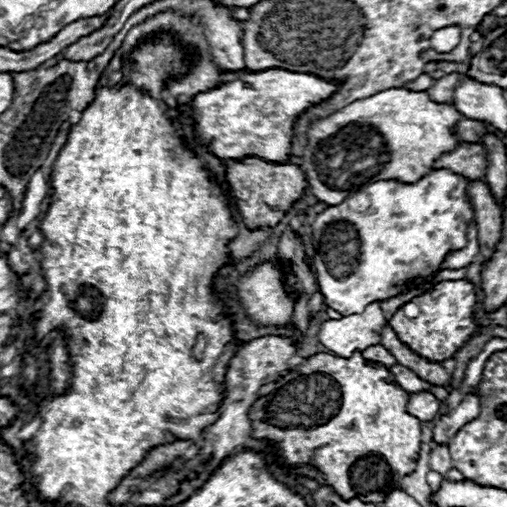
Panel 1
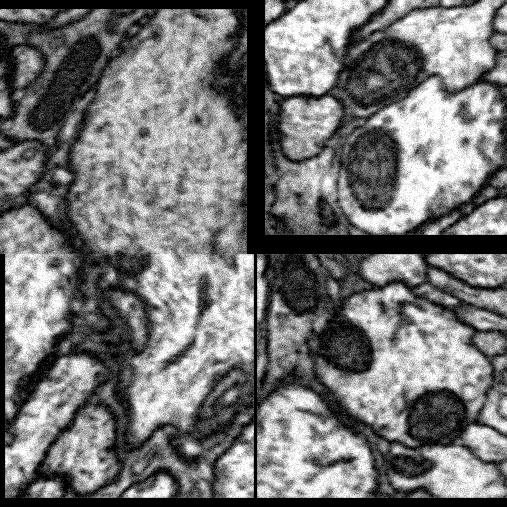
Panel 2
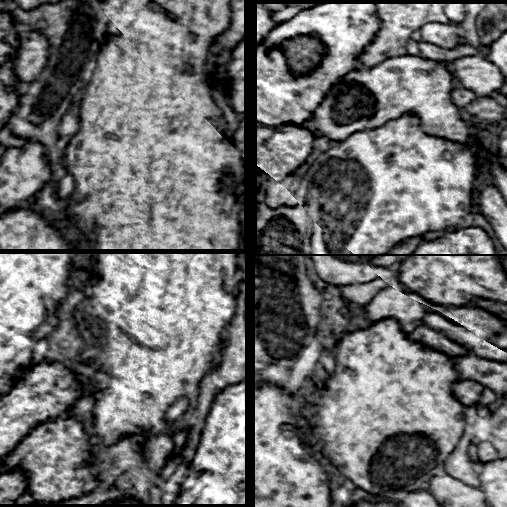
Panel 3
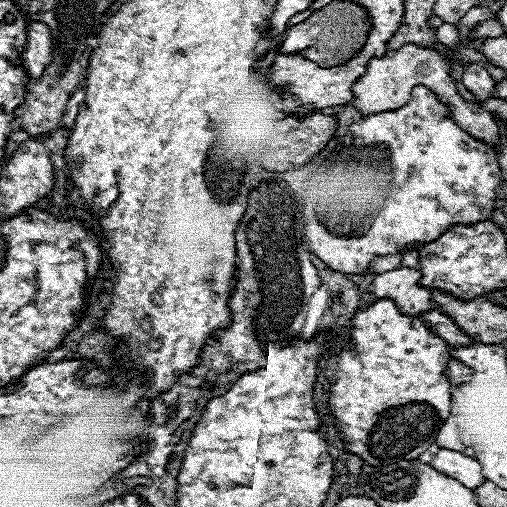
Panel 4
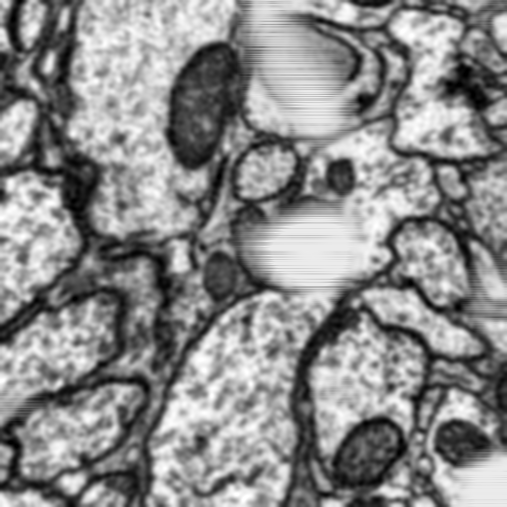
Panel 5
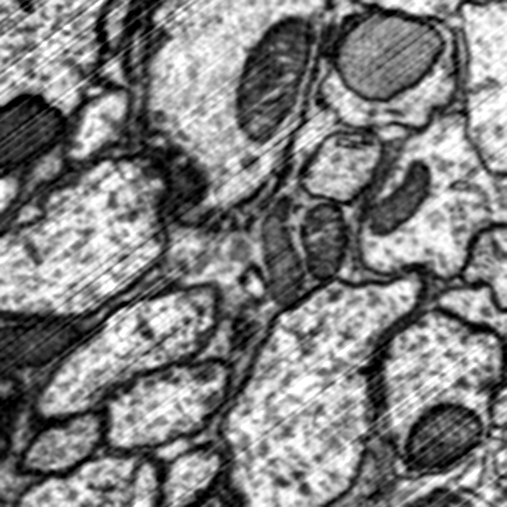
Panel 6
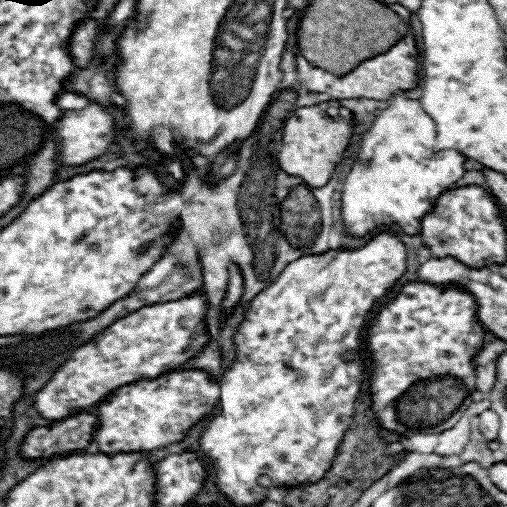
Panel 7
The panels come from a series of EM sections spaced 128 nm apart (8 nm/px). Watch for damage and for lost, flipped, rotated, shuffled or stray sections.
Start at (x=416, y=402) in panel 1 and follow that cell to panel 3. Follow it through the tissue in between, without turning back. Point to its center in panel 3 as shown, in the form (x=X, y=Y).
(x=468, y=392)

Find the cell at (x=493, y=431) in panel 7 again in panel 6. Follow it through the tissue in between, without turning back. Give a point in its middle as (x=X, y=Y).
(x=503, y=459)

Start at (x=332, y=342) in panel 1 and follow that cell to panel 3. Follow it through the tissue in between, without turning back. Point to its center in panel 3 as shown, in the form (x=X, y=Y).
(x=392, y=302)

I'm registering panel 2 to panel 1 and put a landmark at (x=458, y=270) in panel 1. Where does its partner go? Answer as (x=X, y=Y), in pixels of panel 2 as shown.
(x=492, y=192)

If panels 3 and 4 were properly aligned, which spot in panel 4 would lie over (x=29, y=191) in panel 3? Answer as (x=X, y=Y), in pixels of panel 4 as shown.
(x=30, y=203)

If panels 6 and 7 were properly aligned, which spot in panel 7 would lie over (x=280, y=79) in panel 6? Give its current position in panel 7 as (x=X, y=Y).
(x=244, y=63)

